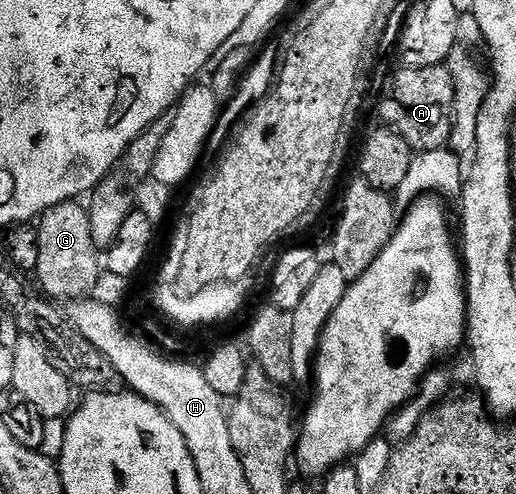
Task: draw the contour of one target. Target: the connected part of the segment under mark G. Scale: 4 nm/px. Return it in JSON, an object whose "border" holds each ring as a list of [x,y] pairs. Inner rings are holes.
{"border":[[[69,200],[52,206],[41,215],[37,225],[39,254],[34,274],[38,276],[42,292],[54,300],[87,297],[100,278],[100,270],[102,274],[102,260],[98,258],[99,251],[93,240],[87,207],[80,204],[79,201]]]}

